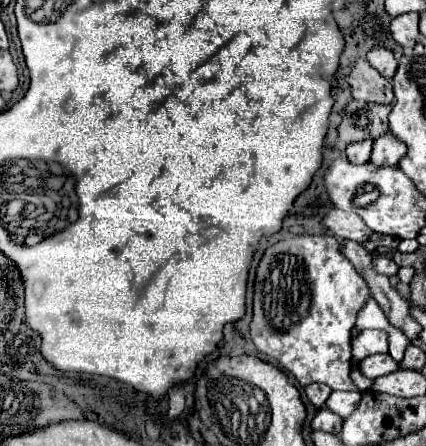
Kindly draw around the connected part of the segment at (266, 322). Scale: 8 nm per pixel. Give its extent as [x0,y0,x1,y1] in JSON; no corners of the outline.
[251,234,371,390]

